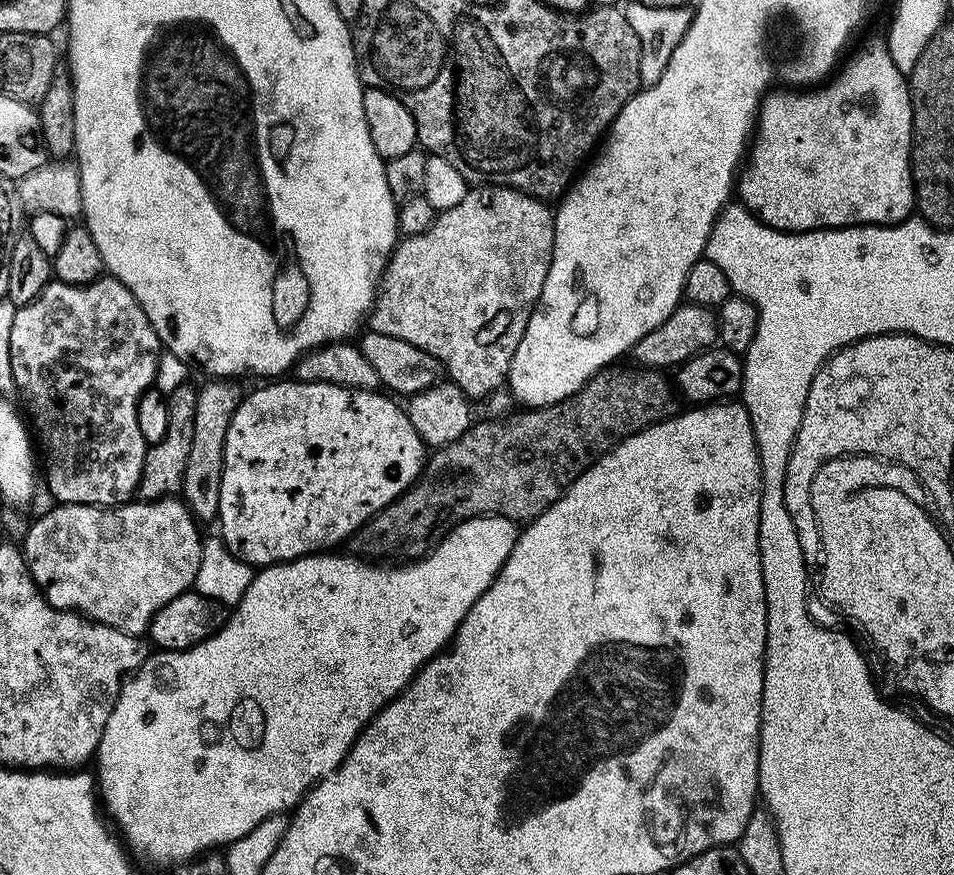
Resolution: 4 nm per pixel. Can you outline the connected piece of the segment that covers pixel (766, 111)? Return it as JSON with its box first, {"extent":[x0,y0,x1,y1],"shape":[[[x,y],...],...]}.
{"extent":[738,38,916,232],"shape":[[[880,38],[879,40],[870,41],[869,44],[862,45],[860,53],[856,56],[856,60],[850,61],[844,69],[842,68],[843,67],[841,67],[839,71],[837,71],[835,75],[823,85],[823,88],[825,87],[824,92],[816,92],[820,90],[780,90],[784,92],[775,92],[775,90],[772,90],[765,95],[763,100],[760,101],[758,109],[758,127],[755,129],[754,139],[751,141],[750,151],[746,156],[746,163],[738,172],[738,200],[739,203],[743,204],[744,207],[756,217],[756,219],[760,220],[763,224],[769,224],[772,228],[777,228],[780,232],[814,232],[826,228],[851,228],[853,226],[887,226],[889,224],[903,224],[905,220],[913,215],[914,209],[916,208],[916,189],[912,186],[912,109],[914,107],[914,92],[913,90],[911,92],[911,90],[908,89],[907,82],[909,81],[904,74],[899,72],[894,64],[894,60],[888,53],[888,47],[885,44],[885,41]]]}

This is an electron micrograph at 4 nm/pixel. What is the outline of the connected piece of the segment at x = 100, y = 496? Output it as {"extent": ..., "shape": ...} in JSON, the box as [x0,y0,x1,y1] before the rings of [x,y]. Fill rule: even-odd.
{"extent":[10,274,162,506],"shape":[[[101,274],[101,275],[99,275],[99,276],[97,276],[97,277],[96,277],[96,279],[95,279],[95,280],[91,280],[91,281],[90,281],[90,283],[88,283],[88,284],[67,284],[67,283],[66,283],[66,281],[65,281],[65,280],[58,280],[58,279],[53,279],[53,280],[52,280],[52,281],[51,281],[51,283],[48,283],[48,284],[47,284],[47,285],[46,285],[46,286],[45,286],[45,288],[44,288],[44,289],[42,289],[42,291],[41,291],[41,293],[40,293],[40,294],[38,294],[38,296],[37,296],[37,297],[36,297],[36,298],[34,298],[34,300],[33,300],[33,301],[31,301],[31,302],[29,302],[29,304],[26,304],[26,305],[22,305],[22,306],[20,306],[20,307],[17,307],[17,308],[16,308],[16,309],[15,309],[15,311],[13,311],[13,312],[12,312],[12,313],[11,313],[11,316],[10,316],[10,319],[11,319],[11,322],[12,322],[12,325],[11,325],[11,326],[10,326],[10,370],[11,370],[11,371],[12,371],[12,382],[13,382],[13,385],[14,385],[14,388],[15,388],[15,391],[17,391],[17,390],[18,390],[18,391],[20,391],[20,392],[21,392],[21,394],[22,394],[22,395],[24,395],[24,400],[25,400],[25,402],[26,402],[26,403],[28,403],[28,412],[29,412],[29,414],[30,414],[30,415],[32,415],[32,424],[33,424],[33,426],[34,426],[34,427],[36,427],[36,440],[37,440],[37,441],[36,441],[36,440],[35,440],[35,443],[36,443],[36,444],[37,444],[37,445],[38,445],[38,448],[39,448],[39,444],[38,444],[38,443],[40,443],[40,448],[41,448],[41,450],[42,450],[42,451],[44,451],[44,460],[43,460],[43,456],[42,456],[42,464],[43,464],[43,467],[44,467],[44,464],[45,464],[45,466],[46,466],[46,467],[48,467],[48,484],[46,484],[46,491],[48,491],[48,493],[49,493],[49,494],[51,494],[51,495],[52,495],[52,499],[53,499],[53,501],[55,501],[55,503],[56,503],[56,504],[94,504],[94,505],[97,505],[97,506],[119,506],[119,505],[121,505],[121,504],[126,504],[126,503],[129,503],[129,501],[131,501],[131,500],[132,500],[132,499],[133,499],[133,497],[135,497],[135,496],[132,496],[132,495],[134,495],[134,494],[135,494],[135,492],[138,492],[138,489],[139,489],[139,488],[140,488],[140,479],[141,479],[141,478],[142,478],[142,464],[143,464],[143,462],[144,462],[144,459],[145,459],[145,458],[146,458],[146,454],[147,454],[147,453],[148,453],[148,450],[149,450],[149,447],[150,447],[150,444],[149,444],[149,441],[147,441],[147,442],[146,442],[146,441],[144,441],[144,432],[143,432],[143,430],[142,430],[142,429],[140,429],[140,399],[142,399],[142,398],[143,398],[143,396],[144,396],[144,391],[146,391],[146,390],[147,390],[147,388],[148,388],[148,387],[150,387],[150,386],[151,386],[151,384],[152,384],[152,383],[154,383],[154,382],[155,382],[155,380],[156,380],[156,371],[158,371],[158,370],[159,370],[159,368],[160,368],[160,352],[161,352],[161,353],[162,353],[162,345],[161,345],[161,342],[160,342],[160,339],[159,339],[159,338],[158,338],[158,334],[157,334],[157,333],[156,333],[156,331],[155,331],[155,330],[154,330],[154,326],[153,326],[153,325],[152,325],[152,323],[151,323],[151,322],[150,322],[150,318],[146,318],[146,310],[142,310],[142,306],[141,306],[141,305],[140,305],[140,303],[139,303],[139,302],[138,302],[138,298],[134,298],[134,294],[130,294],[130,290],[129,290],[129,289],[128,289],[128,287],[127,287],[127,286],[126,286],[126,285],[125,285],[125,284],[123,284],[123,283],[122,283],[122,281],[120,281],[120,280],[116,280],[116,279],[115,279],[115,277],[113,277],[113,276],[112,276],[112,275],[111,275],[111,274]]]}

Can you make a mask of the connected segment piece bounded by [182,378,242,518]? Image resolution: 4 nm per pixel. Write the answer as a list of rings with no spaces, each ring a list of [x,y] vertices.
[[[212,378],[207,382],[209,384],[201,383],[198,388],[198,410],[194,410],[194,439],[190,446],[190,458],[186,462],[182,489],[184,503],[198,518],[216,518],[220,515],[226,430],[230,430],[230,418],[234,418],[234,410],[242,404],[242,391],[236,385],[239,383],[228,378]]]

